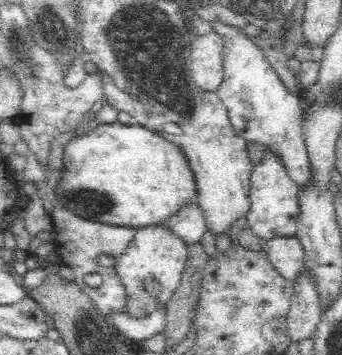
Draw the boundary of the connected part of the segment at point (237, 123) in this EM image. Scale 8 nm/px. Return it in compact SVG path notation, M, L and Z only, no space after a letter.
M214 21L213 30L225 40L224 78L217 88L221 102L228 110L234 131L245 140L255 140L264 147L277 149L287 167L291 180L300 192L319 190L311 157L304 141L298 102L301 93L289 94L272 66L264 59L262 51L248 40L241 30Z

